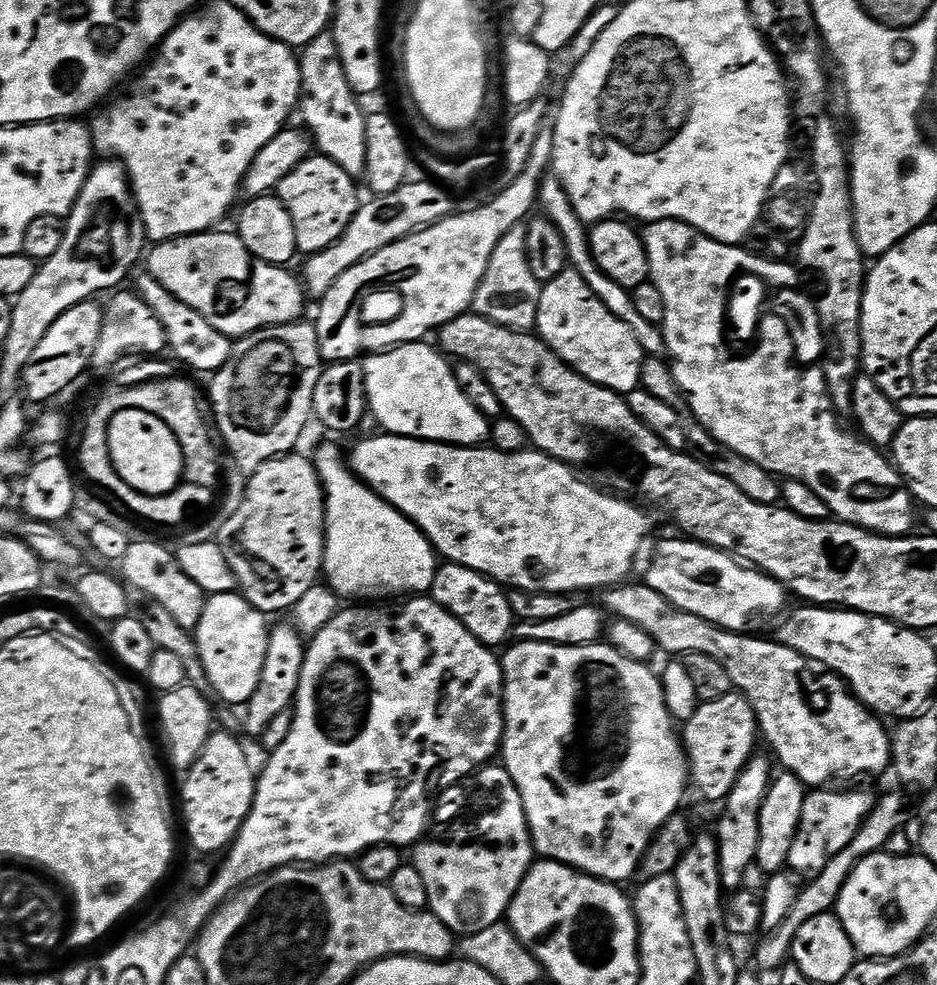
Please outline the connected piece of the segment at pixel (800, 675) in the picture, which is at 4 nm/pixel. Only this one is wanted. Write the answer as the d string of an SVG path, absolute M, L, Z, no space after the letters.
M625 582L617 587L609 588L603 593L604 604L603 607L607 609L615 619L625 620L626 622L634 622L634 626L642 626L642 630L646 630L650 634L653 641L655 641L659 651L673 652L672 656L676 658L683 658L690 654L706 654L710 658L714 658L714 662L722 662L722 666L726 666L726 674L730 674L730 682L732 683L733 689L739 692L741 696L747 698L750 702L750 706L754 710L756 715L756 722L758 725L758 732L761 737L764 736L768 739L768 744L772 747L771 755L777 756L780 759L780 768L793 772L800 781L805 784L809 789L820 790L825 787L824 784L827 780L848 780L851 776L860 776L863 772L880 772L885 767L889 767L892 758L892 738L889 729L884 729L885 721L881 717L877 716L876 713L871 712L867 706L861 700L856 699L852 695L851 688L835 674L820 674L824 676L815 676L813 665L808 661L802 654L798 654L793 648L788 648L785 644L777 642L775 639L772 640L759 640L756 636L748 636L752 634L745 634L744 632L731 632L725 628L718 627L717 624L711 624L706 622L706 618L698 618L698 614L686 614L686 610L678 610L678 606L674 606L666 598L662 598L662 594L655 592L649 584L643 582Z

